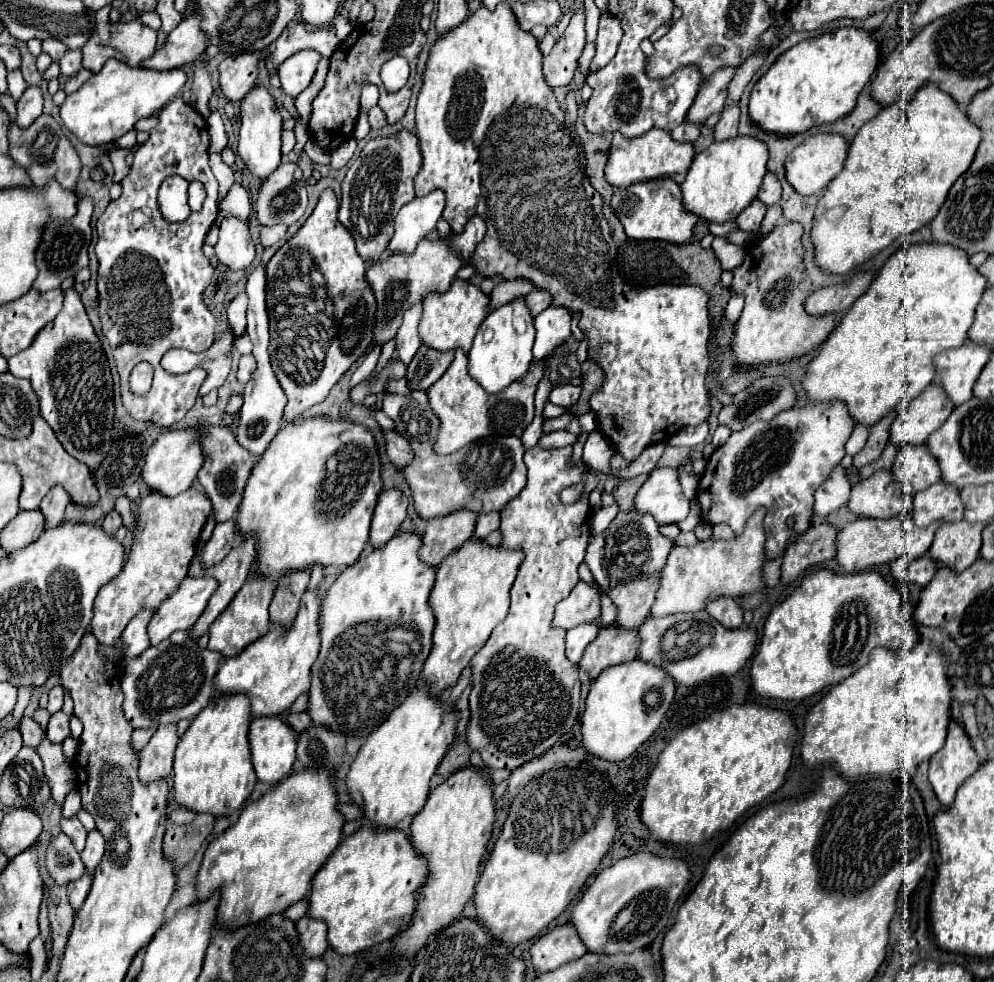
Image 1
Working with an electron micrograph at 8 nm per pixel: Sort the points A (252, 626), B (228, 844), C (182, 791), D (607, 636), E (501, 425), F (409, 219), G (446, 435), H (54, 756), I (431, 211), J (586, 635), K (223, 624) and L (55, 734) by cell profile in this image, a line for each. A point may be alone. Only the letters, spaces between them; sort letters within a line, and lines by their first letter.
A K
B
C
D
E G
F I
H
J
L

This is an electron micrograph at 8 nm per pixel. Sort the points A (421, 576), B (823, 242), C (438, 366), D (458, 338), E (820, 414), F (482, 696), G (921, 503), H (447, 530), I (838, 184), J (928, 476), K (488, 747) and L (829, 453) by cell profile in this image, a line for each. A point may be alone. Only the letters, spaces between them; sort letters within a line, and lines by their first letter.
A
B I
C
D
E L
F K
G
H
J

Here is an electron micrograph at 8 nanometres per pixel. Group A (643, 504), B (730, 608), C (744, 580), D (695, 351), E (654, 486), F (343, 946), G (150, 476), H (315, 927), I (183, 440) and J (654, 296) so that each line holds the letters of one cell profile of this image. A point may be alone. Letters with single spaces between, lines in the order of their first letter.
A E
B
C
D J
F
G I
H

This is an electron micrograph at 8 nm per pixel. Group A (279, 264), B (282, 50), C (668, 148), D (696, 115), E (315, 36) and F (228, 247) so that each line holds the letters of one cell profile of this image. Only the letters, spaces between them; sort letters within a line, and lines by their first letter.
A
B E
C
D
F

